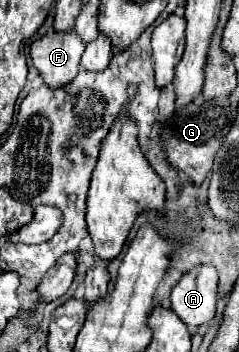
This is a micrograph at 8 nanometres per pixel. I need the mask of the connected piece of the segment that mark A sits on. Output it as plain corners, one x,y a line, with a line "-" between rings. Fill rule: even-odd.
195,266
171,290
171,310
187,324
201,326
215,318
217,272
213,266

